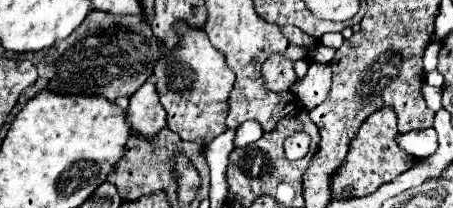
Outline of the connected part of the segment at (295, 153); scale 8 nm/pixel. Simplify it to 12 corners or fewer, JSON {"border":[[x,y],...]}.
{"border":[[294,134],[284,144],[288,160],[304,158],[310,136]]}

